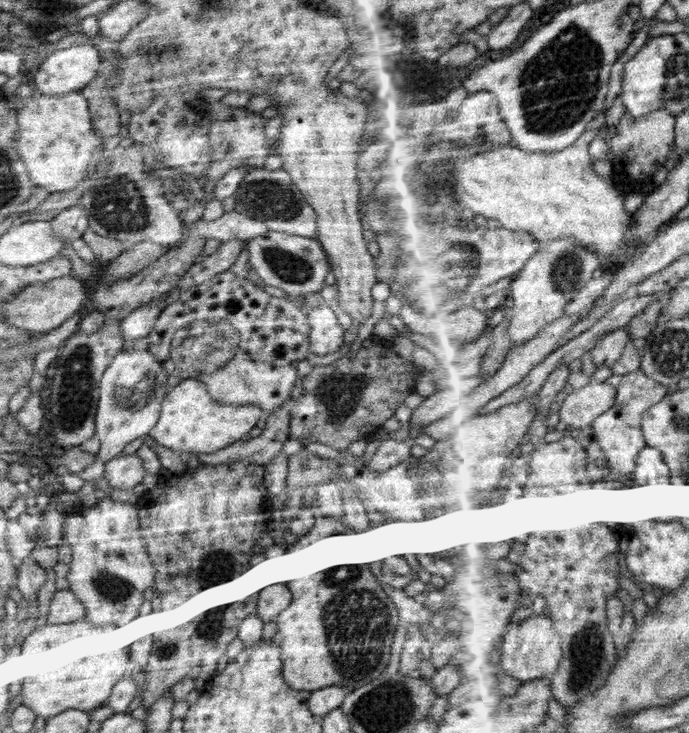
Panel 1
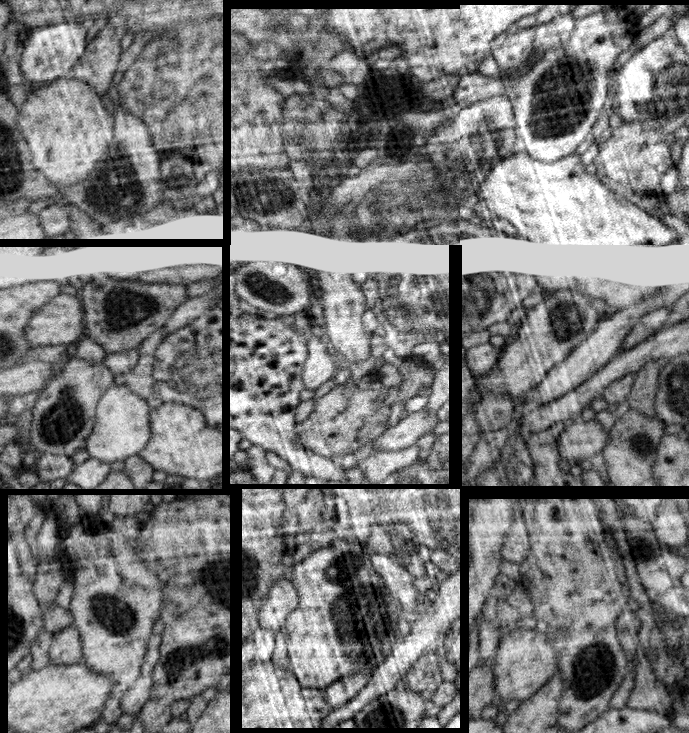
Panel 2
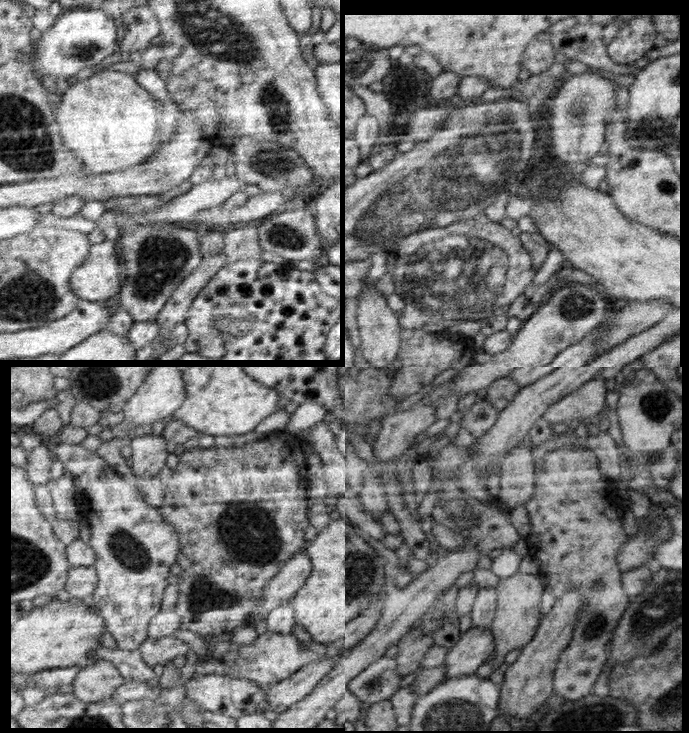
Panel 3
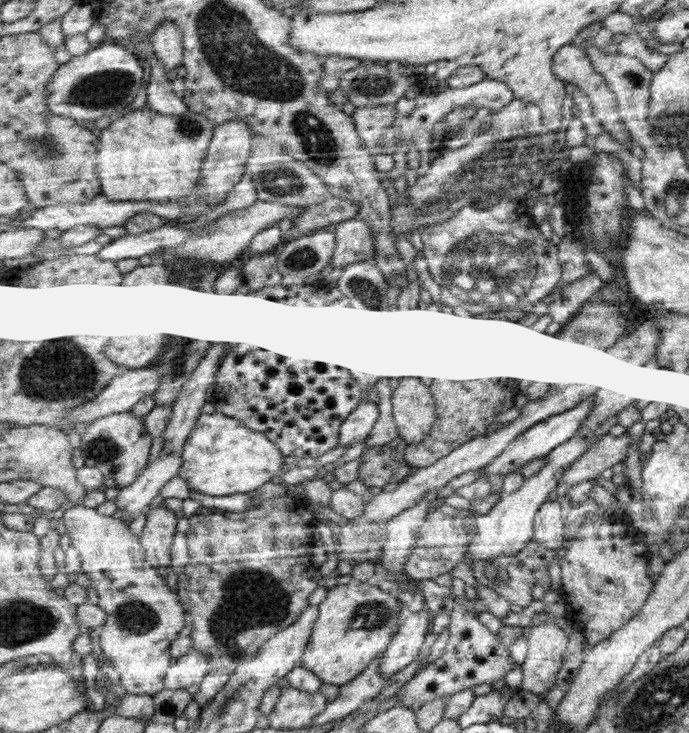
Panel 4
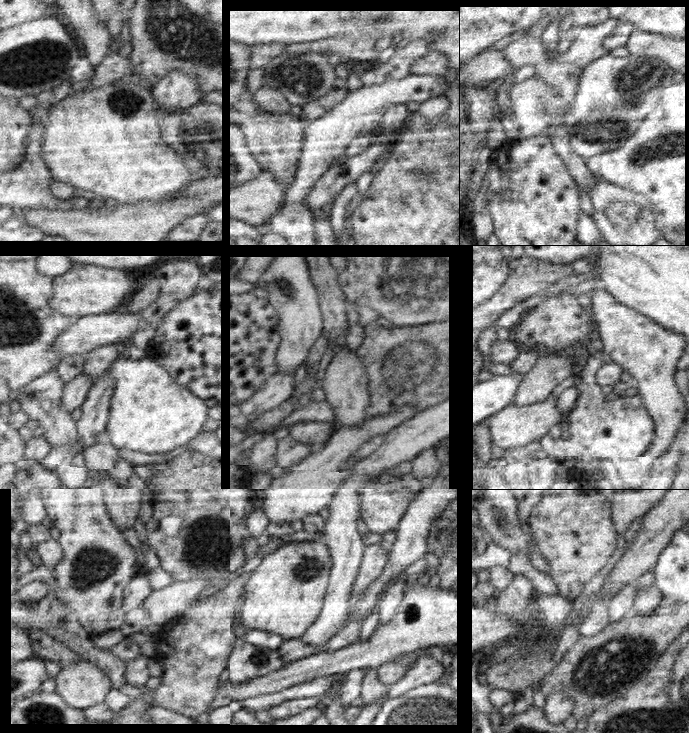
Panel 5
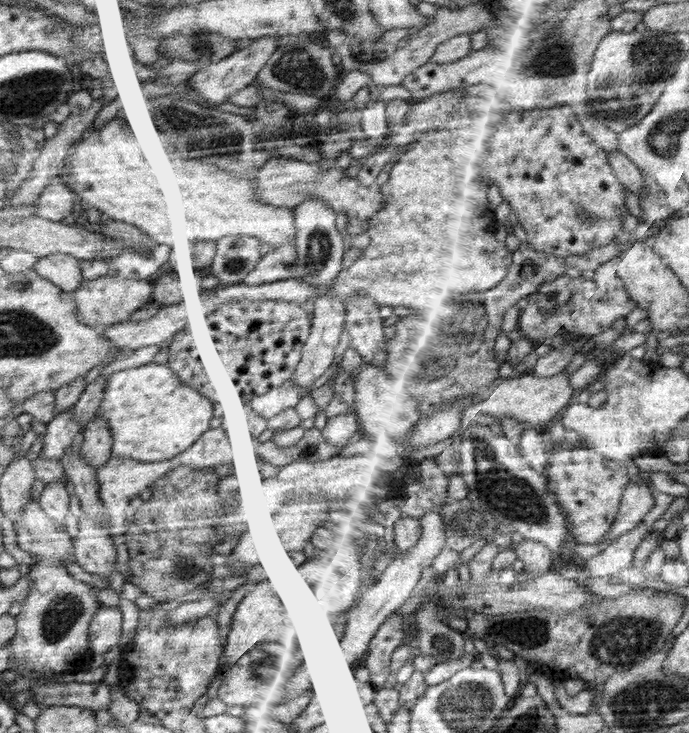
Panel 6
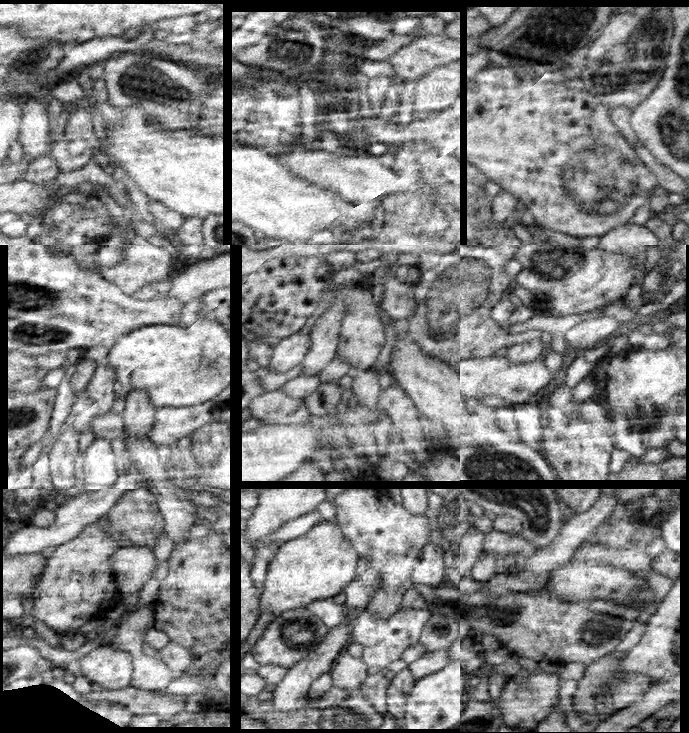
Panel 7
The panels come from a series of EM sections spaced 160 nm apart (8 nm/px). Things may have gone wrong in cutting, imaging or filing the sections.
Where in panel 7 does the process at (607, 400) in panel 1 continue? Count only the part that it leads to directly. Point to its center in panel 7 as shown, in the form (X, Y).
(476, 378)

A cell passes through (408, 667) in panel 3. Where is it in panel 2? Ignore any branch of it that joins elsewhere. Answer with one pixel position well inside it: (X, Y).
(425, 679)

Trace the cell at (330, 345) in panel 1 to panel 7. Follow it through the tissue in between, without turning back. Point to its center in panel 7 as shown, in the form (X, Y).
(291, 352)

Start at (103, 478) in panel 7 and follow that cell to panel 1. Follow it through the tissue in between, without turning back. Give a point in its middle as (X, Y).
(130, 401)

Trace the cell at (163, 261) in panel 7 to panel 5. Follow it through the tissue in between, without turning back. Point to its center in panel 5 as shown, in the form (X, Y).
(87, 290)

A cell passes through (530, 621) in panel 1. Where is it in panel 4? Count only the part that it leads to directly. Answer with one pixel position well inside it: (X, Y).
(547, 644)

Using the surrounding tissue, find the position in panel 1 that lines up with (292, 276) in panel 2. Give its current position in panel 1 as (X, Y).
(299, 247)

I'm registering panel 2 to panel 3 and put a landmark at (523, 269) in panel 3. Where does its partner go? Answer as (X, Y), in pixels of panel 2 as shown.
(509, 292)

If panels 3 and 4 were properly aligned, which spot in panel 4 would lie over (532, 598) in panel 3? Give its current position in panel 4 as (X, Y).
(563, 651)

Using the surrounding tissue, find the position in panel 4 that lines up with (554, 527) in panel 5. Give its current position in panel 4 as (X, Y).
(588, 571)

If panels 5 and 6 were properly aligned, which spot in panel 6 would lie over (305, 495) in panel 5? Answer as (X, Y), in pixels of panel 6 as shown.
(312, 510)

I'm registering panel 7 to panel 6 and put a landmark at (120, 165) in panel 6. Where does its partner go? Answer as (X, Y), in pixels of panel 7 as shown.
(124, 130)

